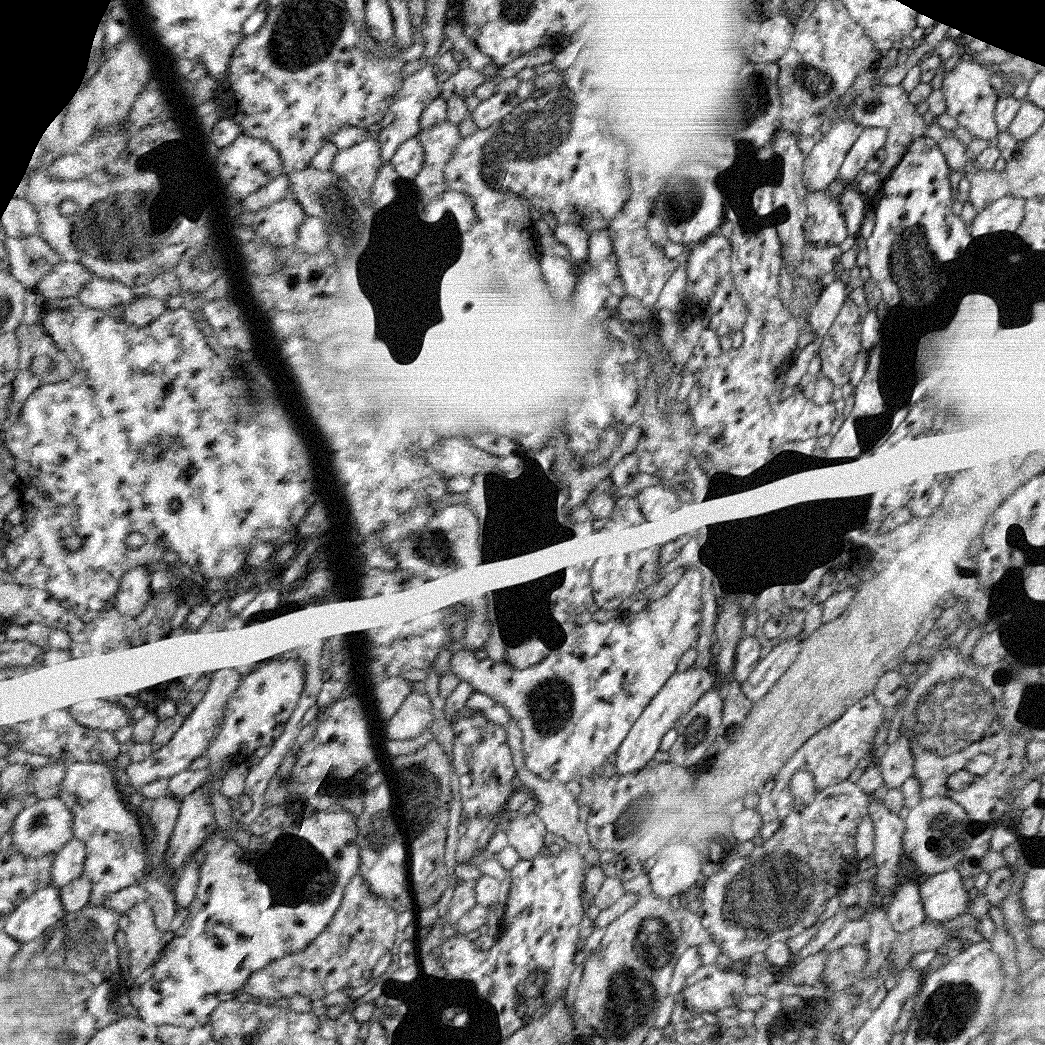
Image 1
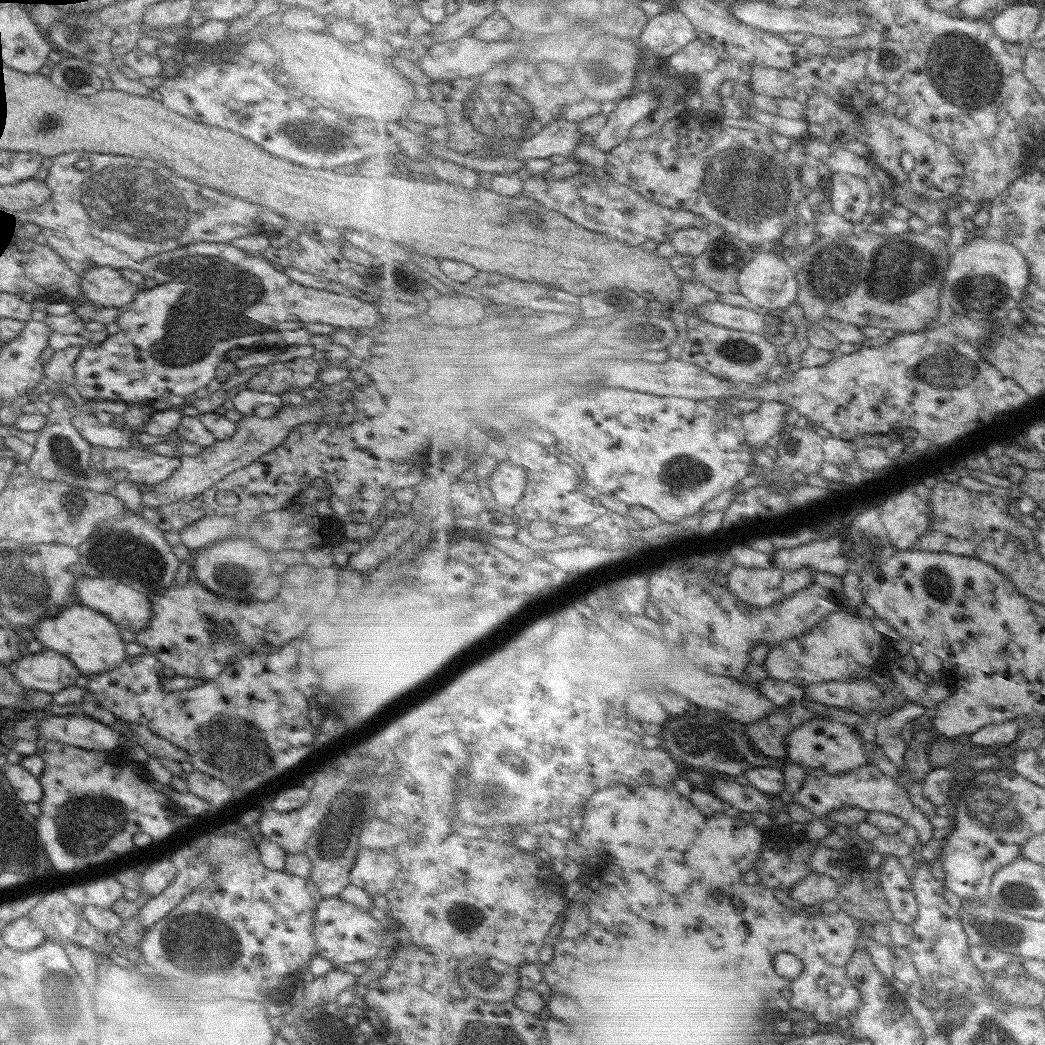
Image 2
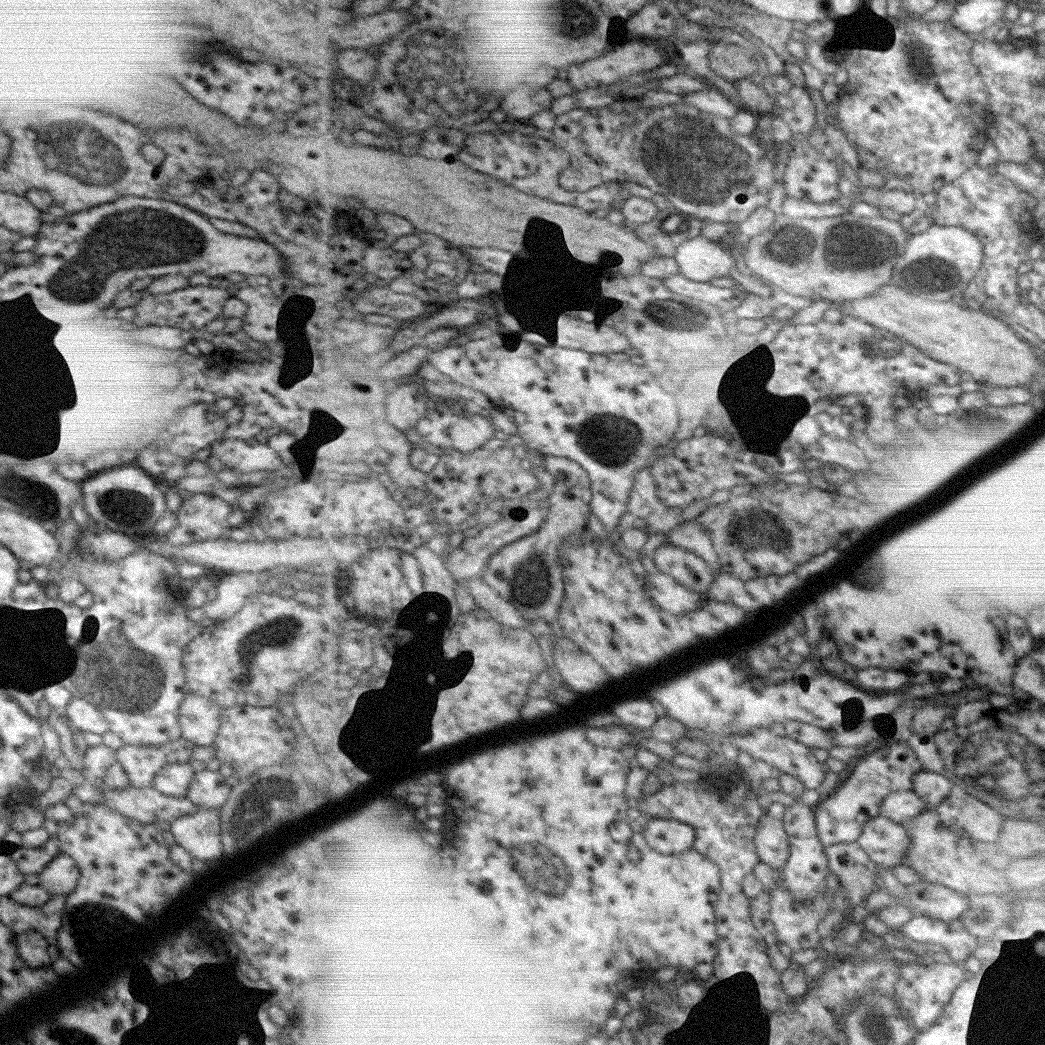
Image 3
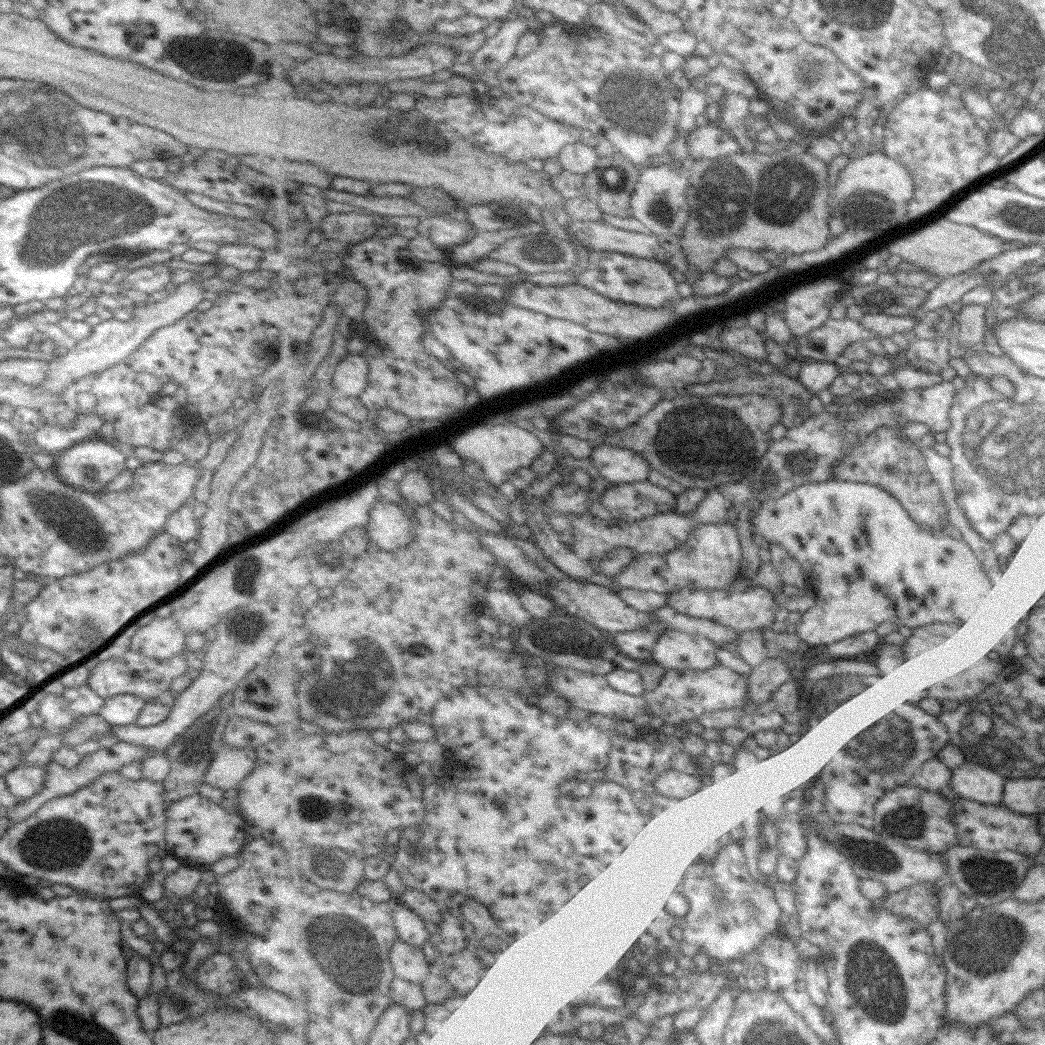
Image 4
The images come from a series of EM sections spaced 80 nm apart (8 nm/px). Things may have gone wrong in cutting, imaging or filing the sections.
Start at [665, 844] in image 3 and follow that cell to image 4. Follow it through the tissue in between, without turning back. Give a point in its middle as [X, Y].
[674, 784]

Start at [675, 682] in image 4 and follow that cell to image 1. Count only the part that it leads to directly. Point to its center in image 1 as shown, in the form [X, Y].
[194, 738]

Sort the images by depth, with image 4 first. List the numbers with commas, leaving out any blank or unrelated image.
4, 2, 1, 3

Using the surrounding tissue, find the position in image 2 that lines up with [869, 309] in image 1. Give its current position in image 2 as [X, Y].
[242, 365]

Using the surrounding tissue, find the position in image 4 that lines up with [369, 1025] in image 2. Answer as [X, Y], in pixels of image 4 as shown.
[220, 917]

